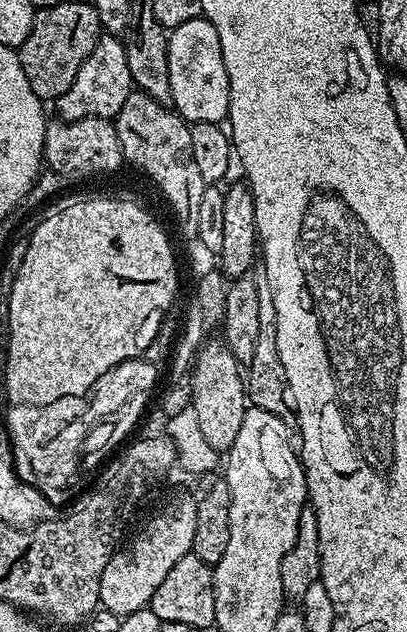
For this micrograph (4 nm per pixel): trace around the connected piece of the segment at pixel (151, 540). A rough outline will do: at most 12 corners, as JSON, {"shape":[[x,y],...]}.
{"shape":[[196,505],[152,516],[101,573],[99,604],[143,610],[193,550]]}

